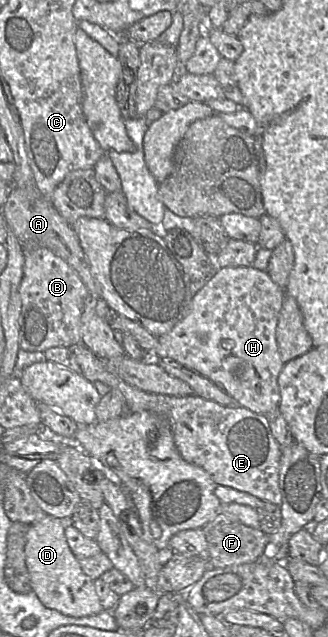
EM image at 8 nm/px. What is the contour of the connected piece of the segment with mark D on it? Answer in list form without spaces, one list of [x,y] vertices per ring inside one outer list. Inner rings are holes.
[[[48,514],[39,522],[30,524],[26,536],[25,561],[32,591],[44,606],[65,615],[96,615],[103,611],[103,607],[96,593],[94,581],[83,572],[79,559],[67,543],[66,522]]]

